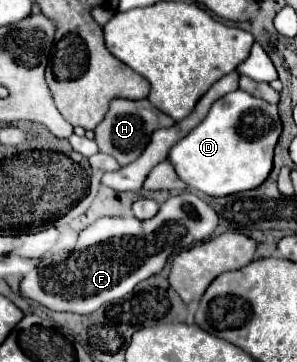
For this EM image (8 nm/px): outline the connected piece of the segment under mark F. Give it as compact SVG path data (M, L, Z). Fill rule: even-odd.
M194 193L170 197L162 203L158 215L148 221L136 217L104 217L86 227L74 249L64 251L62 259L42 259L36 269L24 275L20 293L52 311L90 315L100 307L126 301L140 281L162 271L172 253L208 239L216 227L216 211Z

